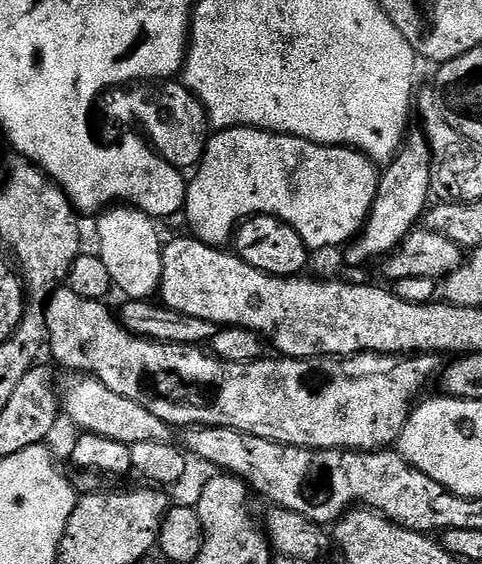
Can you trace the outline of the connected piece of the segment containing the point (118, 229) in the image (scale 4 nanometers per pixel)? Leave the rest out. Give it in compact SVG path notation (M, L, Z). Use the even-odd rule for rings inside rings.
M119 204L108 207L98 218L97 238L99 247L97 253L110 273L114 287L121 290L126 299L130 301L146 301L154 297L161 287L162 280L162 252L164 250L163 238L160 238L156 228L156 221L148 214L143 213L135 206Z

